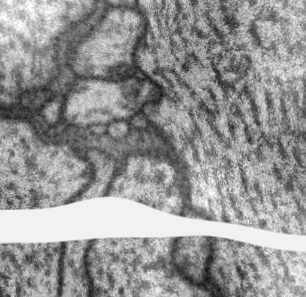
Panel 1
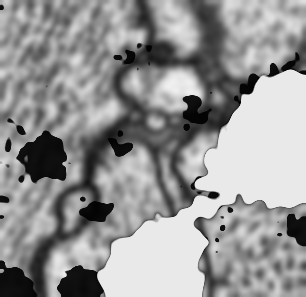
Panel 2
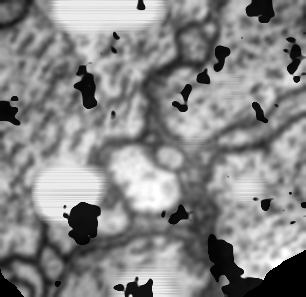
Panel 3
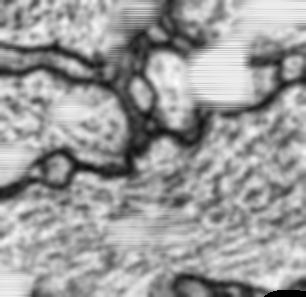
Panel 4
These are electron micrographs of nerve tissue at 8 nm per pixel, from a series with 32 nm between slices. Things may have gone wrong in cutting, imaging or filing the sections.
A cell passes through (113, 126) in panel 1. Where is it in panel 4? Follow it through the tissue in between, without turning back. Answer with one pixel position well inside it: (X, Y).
(140, 94)

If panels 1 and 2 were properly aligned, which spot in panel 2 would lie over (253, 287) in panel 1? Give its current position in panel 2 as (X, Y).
(13, 241)

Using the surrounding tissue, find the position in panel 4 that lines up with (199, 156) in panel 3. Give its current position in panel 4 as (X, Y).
(113, 75)

